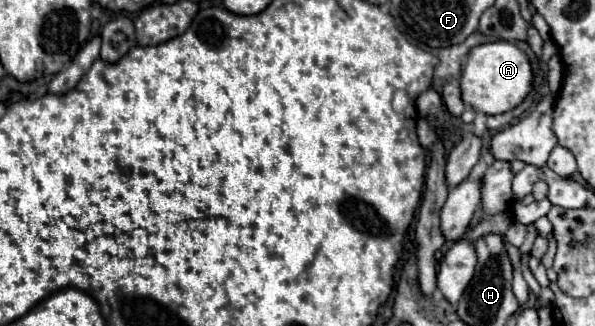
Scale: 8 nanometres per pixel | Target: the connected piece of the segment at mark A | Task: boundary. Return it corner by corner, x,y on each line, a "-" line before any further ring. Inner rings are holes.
493,41
471,49
461,73
461,97
475,111
499,115
515,109
533,89
533,67
529,57
509,41

